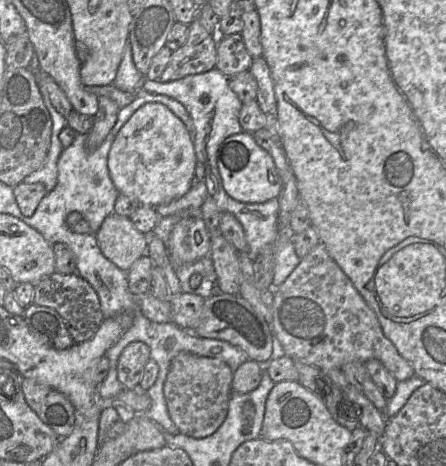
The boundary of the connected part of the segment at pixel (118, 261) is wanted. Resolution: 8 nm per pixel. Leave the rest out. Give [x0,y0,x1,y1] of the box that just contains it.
[95,213,147,272]

